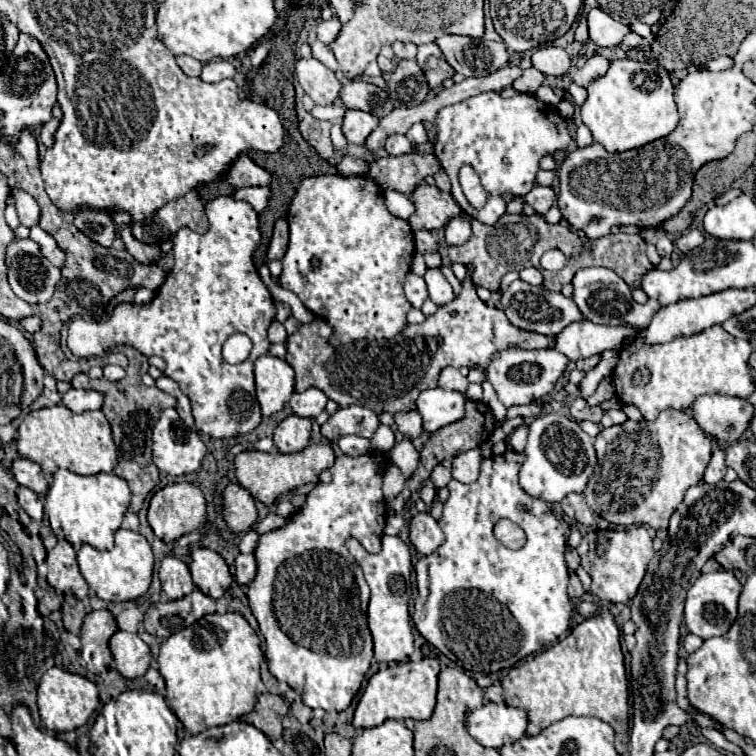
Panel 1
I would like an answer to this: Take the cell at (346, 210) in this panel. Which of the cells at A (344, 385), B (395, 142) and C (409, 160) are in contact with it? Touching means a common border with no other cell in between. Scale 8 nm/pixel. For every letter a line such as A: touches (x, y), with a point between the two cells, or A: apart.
A: touches (348, 343)
B: apart
C: touches (375, 182)

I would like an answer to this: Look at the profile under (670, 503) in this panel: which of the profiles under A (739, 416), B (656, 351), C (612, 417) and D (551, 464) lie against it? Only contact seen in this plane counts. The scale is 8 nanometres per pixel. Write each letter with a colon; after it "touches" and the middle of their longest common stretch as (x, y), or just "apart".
A: touches (700, 426)
B: touches (663, 410)
C: touches (615, 424)
D: touches (595, 452)

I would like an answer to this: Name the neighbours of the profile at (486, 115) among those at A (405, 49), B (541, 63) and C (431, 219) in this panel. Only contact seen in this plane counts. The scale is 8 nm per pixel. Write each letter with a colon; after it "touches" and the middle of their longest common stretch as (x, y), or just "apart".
A: apart
B: apart
C: touches (456, 201)

